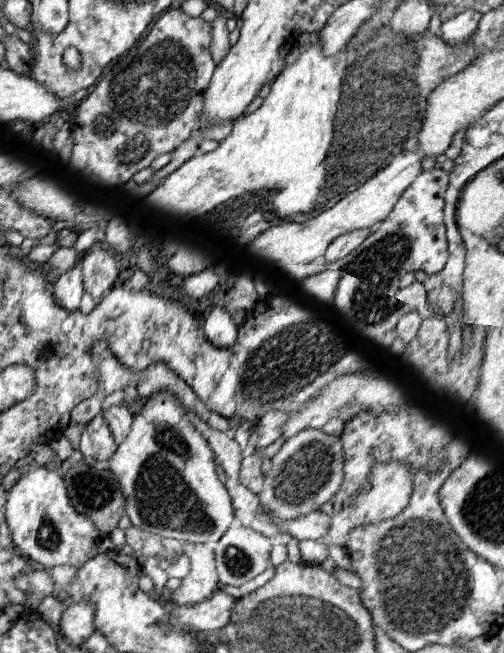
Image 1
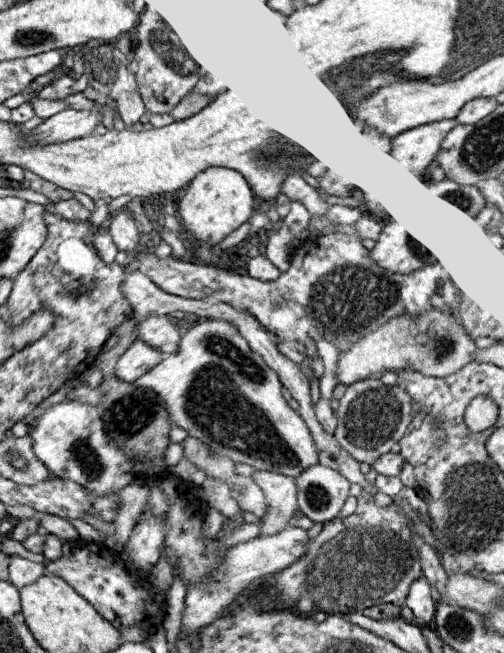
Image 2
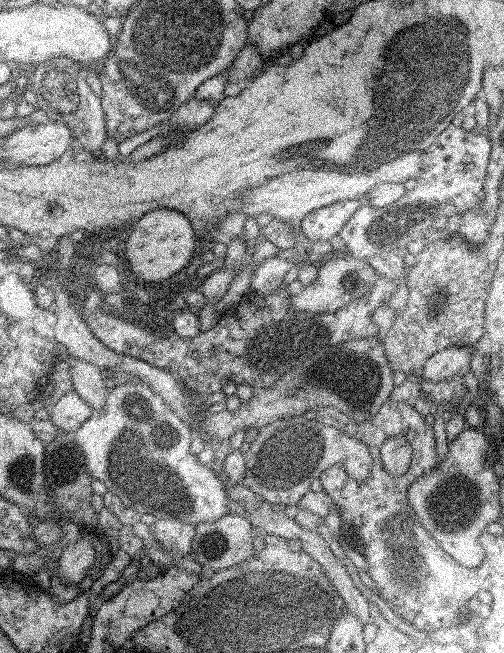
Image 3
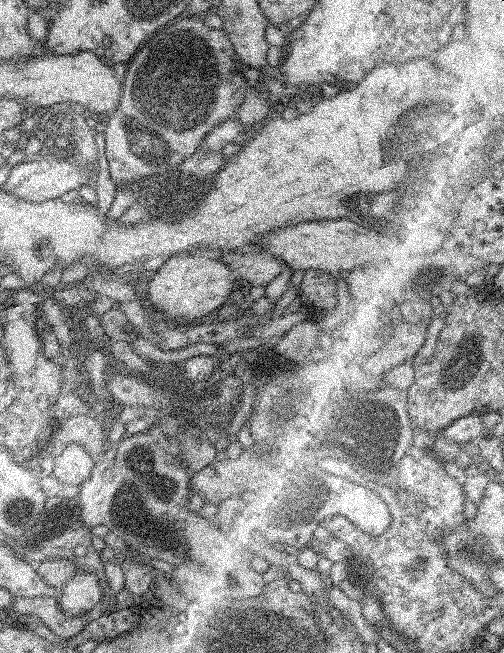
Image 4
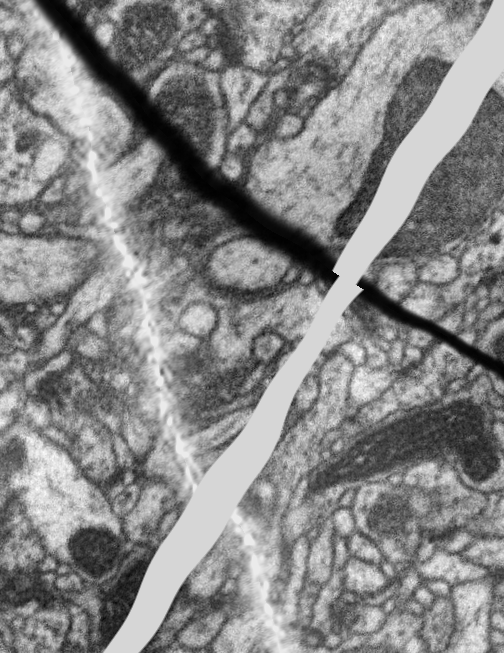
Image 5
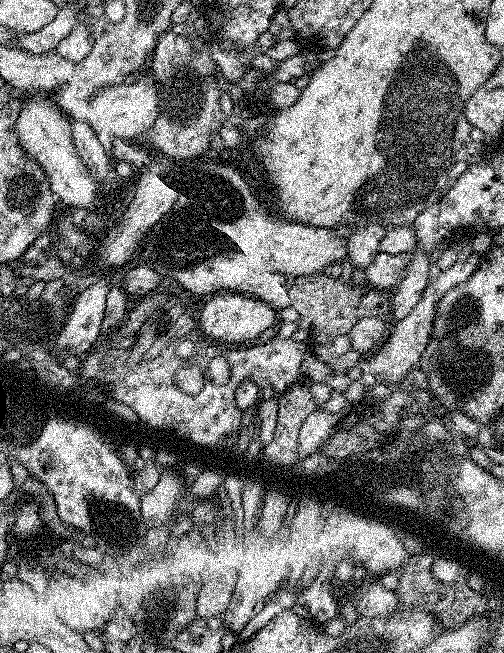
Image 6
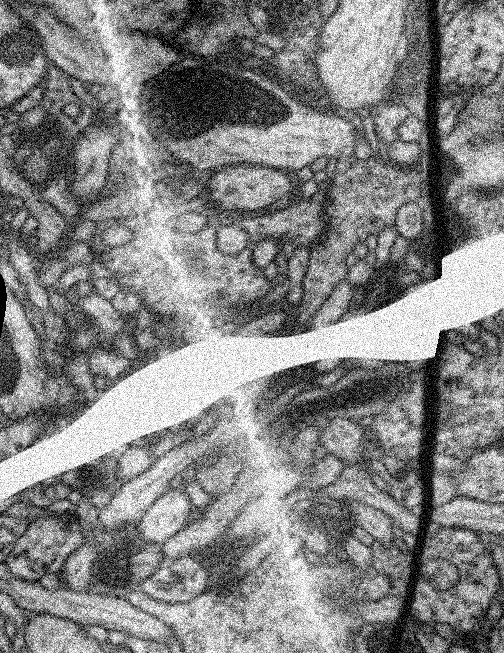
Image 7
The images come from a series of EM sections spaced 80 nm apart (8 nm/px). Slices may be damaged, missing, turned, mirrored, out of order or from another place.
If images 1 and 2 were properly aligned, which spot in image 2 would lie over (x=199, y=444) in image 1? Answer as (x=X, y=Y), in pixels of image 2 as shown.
(x=264, y=360)

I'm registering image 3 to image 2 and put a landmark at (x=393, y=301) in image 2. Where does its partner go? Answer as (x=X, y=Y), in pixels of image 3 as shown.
(x=321, y=339)

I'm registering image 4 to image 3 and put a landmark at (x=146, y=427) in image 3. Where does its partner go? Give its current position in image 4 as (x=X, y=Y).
(x=150, y=474)

